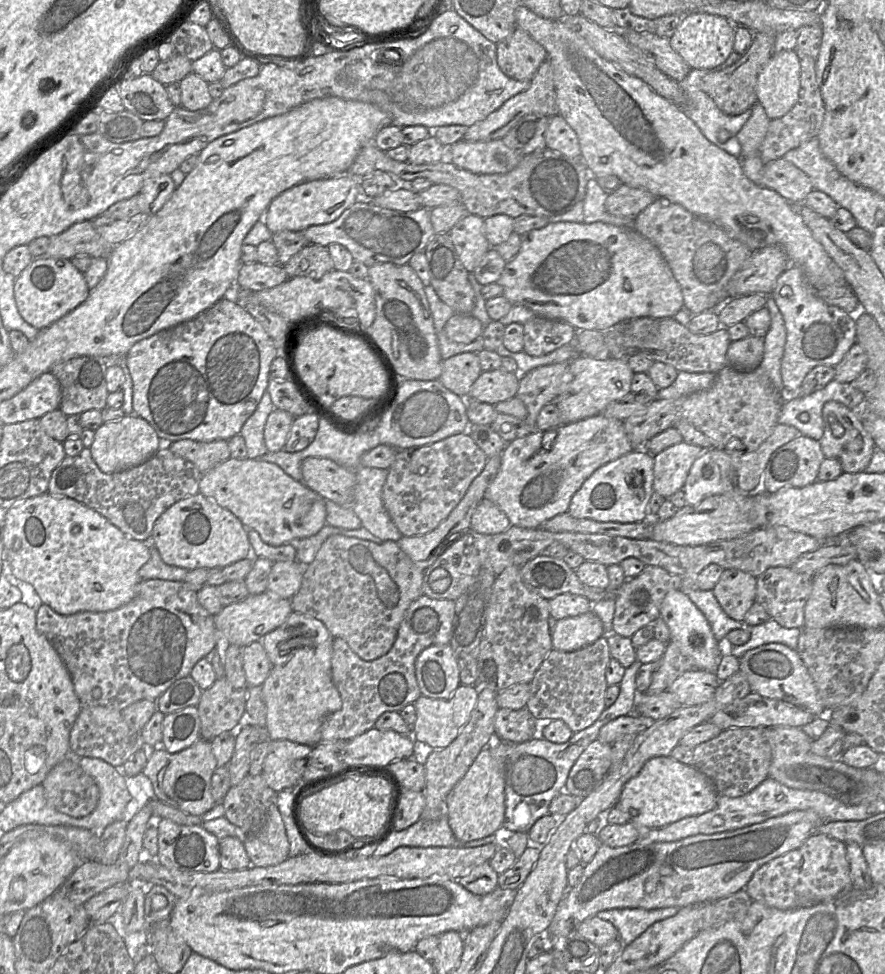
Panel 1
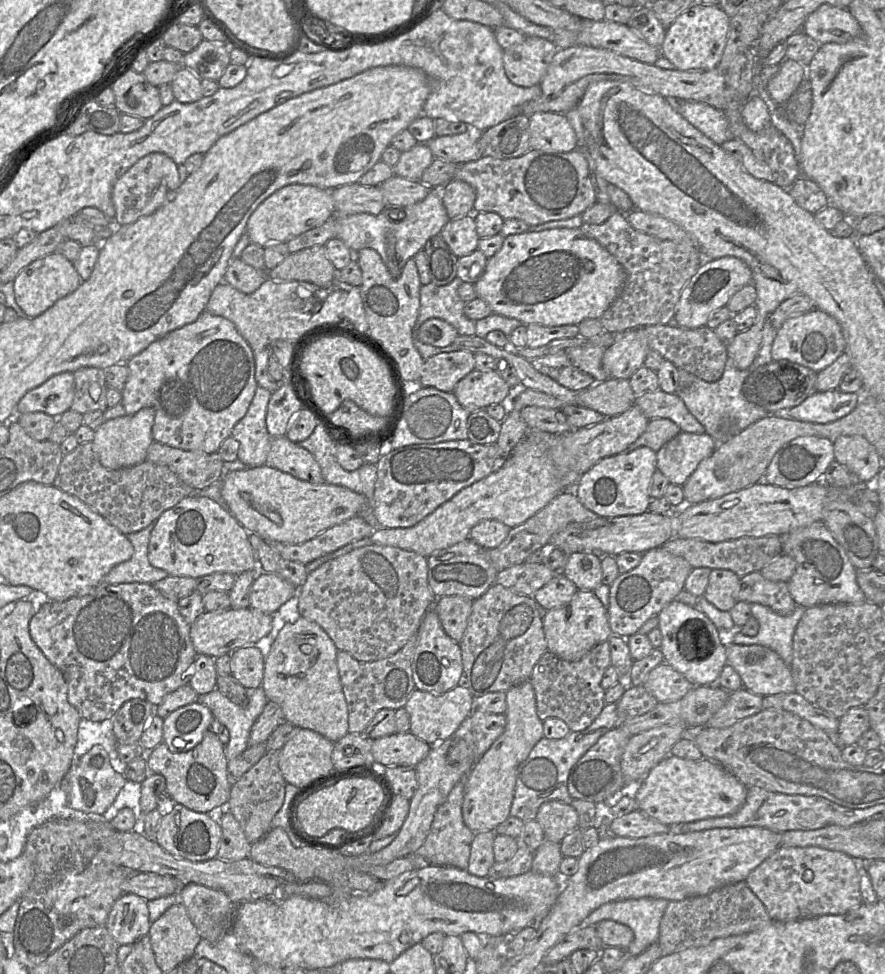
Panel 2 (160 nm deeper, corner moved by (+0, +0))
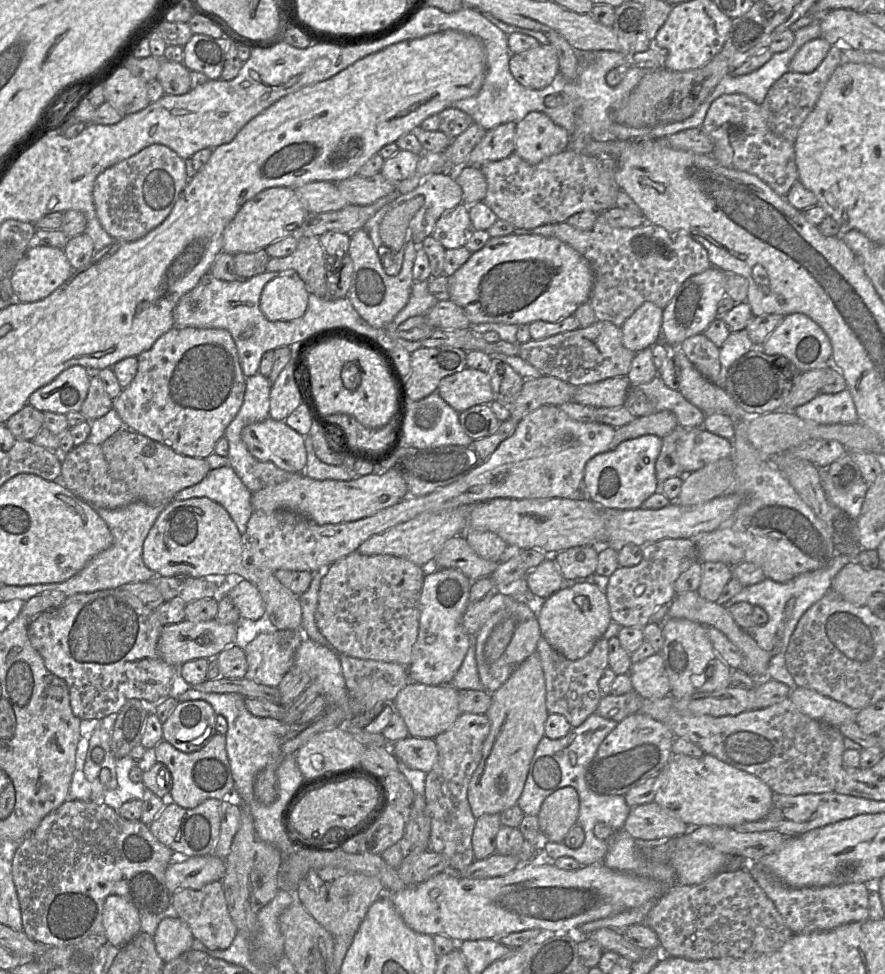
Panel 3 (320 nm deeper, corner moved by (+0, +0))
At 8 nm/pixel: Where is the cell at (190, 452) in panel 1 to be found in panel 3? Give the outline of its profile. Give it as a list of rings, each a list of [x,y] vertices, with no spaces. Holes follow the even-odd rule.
[[[122,428],[102,445],[109,470],[114,478],[124,482],[137,498],[149,506],[164,505],[177,493],[202,481],[211,468],[205,459],[183,456],[134,430]]]

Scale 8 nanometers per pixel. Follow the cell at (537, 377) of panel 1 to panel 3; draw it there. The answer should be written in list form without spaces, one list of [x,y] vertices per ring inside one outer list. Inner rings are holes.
[[[598,320],[587,328],[578,328],[521,344],[519,356],[538,369],[542,375],[582,386],[628,375],[636,353],[623,345],[621,327],[609,321]]]

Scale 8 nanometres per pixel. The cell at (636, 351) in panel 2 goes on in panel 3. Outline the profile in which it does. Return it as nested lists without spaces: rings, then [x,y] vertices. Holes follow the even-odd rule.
[[[643,303],[621,327],[623,345],[638,353],[660,342],[662,320],[662,308]]]

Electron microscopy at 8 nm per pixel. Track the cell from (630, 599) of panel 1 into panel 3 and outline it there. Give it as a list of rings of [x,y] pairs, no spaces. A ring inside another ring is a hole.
[[[668,538],[643,546],[643,558],[638,565],[619,566],[609,577],[606,596],[612,620],[621,627],[644,628],[661,606],[673,601],[675,581],[696,562],[700,561],[693,539]]]

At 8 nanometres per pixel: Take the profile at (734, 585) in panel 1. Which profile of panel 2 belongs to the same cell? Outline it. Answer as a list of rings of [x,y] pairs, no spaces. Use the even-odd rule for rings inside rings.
[[[712,569],[703,597],[721,611],[730,612],[738,602],[740,577],[731,570]]]

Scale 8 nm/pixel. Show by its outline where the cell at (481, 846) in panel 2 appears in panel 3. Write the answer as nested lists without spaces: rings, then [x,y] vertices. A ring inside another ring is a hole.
[[[484,814],[476,818],[472,834],[475,860],[485,859],[496,853],[496,835],[500,827],[500,814]]]

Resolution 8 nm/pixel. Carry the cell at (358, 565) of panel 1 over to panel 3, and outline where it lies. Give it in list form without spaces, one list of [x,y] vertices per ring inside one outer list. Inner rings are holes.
[[[355,551],[330,565],[323,576],[315,611],[321,634],[340,655],[363,660],[392,662],[408,667],[418,638],[420,596],[428,569],[392,555],[362,555]]]

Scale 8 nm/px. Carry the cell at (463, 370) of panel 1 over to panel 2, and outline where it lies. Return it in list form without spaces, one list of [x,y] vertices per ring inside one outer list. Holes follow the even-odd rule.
[[[443,352],[424,361],[417,385],[453,393],[456,384],[474,369],[475,359],[472,352]]]

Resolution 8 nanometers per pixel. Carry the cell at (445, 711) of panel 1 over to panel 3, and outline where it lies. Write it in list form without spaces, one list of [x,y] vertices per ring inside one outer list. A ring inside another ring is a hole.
[[[410,681],[399,691],[392,705],[404,720],[409,735],[417,738],[434,739],[447,730],[461,714],[458,690],[451,685],[432,686]]]

